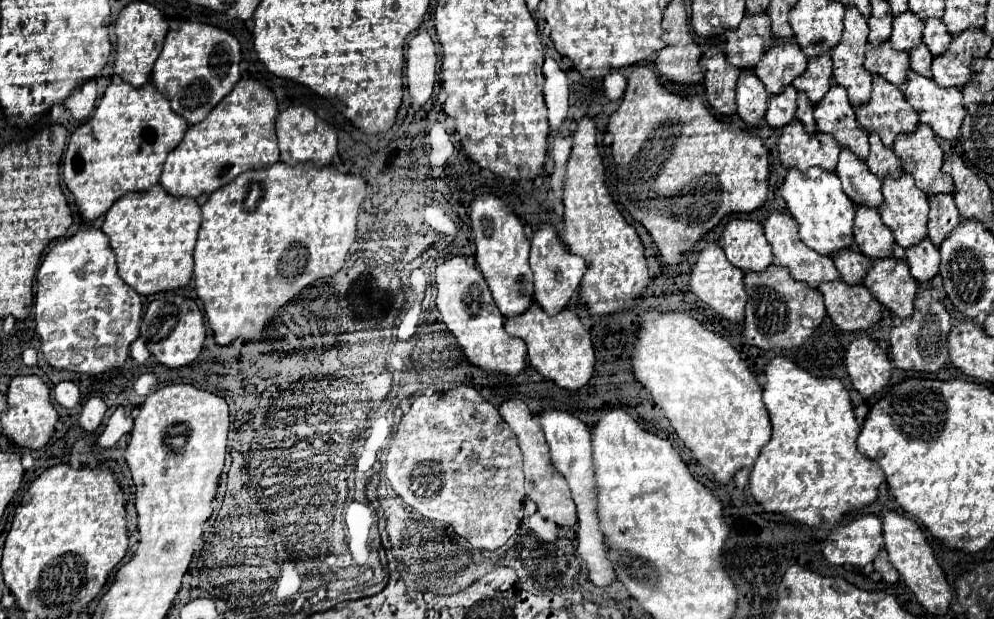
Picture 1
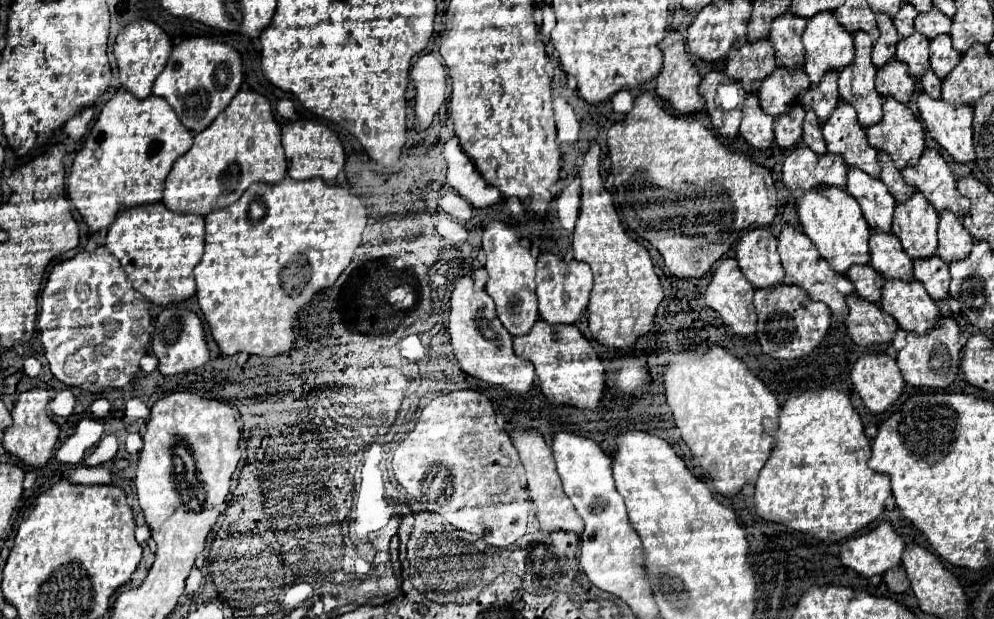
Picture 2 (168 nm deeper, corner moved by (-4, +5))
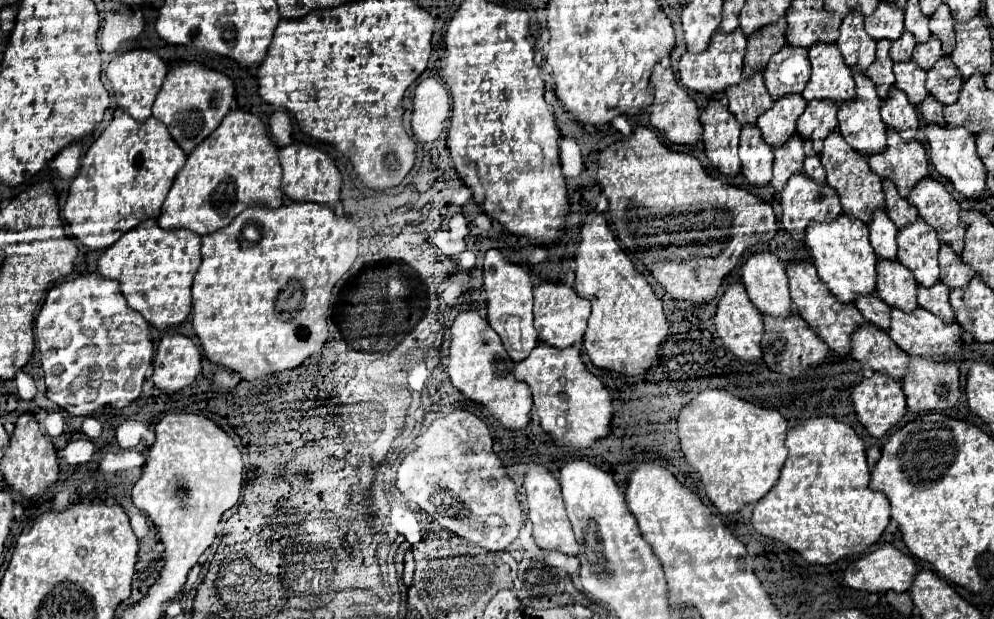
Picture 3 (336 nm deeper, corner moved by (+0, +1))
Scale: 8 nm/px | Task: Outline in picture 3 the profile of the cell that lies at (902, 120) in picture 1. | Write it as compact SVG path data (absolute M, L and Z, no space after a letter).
M887 132L887 150L869 156L869 166L881 178L893 180L897 192L907 198L911 186L929 174L927 154L921 142L905 142L899 132Z

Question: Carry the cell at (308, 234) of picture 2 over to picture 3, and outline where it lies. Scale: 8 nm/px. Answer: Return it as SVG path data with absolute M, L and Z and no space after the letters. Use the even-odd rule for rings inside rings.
M285 200L285 204L281 204L279 208L267 208L263 204L251 204L249 208L245 208L239 216L233 218L233 222L229 226L225 226L223 230L217 230L215 234L207 234L201 238L201 268L197 270L195 274L195 280L193 280L191 293L193 299L192 305L192 326L195 328L195 334L199 336L199 342L203 346L203 352L205 356L227 368L227 370L235 370L239 372L245 380L255 380L255 378L263 378L267 374L273 374L273 372L281 372L281 370L287 370L287 368L297 368L299 364L303 364L311 354L319 352L329 336L329 330L327 327L327 312L330 308L330 300L332 296L332 290L337 284L337 280L351 268L351 264L355 262L357 258L357 244L359 244L359 228L355 226L355 222L349 218L349 216L341 216L337 218L337 214L333 212L333 208L329 208L327 204L317 204L317 202L293 202L293 200ZM249 224L255 224L259 228L259 240L257 242L249 242L245 236L243 236L243 228L247 228Z

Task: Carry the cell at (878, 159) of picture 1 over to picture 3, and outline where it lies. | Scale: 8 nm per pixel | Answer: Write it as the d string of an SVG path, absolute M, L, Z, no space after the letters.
M883 180L883 190L885 190L885 206L887 206L887 214L889 218L895 222L897 228L917 220L917 210L915 206L911 206L905 198L899 196L895 184L891 180Z

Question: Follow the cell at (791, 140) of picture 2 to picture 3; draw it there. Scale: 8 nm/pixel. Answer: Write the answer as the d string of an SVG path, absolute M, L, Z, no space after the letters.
M793 134L785 144L775 146L773 154L775 154L775 164L773 164L771 184L775 186L775 190L783 190L783 186L787 184L787 178L791 174L803 170L805 152L803 152L803 144L801 144L799 134Z

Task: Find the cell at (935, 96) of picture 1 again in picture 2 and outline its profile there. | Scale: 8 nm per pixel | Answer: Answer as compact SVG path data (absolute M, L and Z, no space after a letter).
M921 92L915 100L921 120L931 138L959 164L973 164L973 108L947 106L943 100L935 100Z

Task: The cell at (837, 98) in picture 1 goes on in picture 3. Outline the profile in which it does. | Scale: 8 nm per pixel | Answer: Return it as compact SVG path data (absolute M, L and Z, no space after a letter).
M833 130L825 138L823 152L821 152L821 164L827 172L827 182L831 182L831 186L837 190L837 194L841 198L841 206L843 206L845 214L855 216L863 222L869 222L871 212L875 208L885 208L885 192L881 186L881 178L871 172L871 168L867 166L867 158L863 158L863 154L855 154L855 150L851 150L851 146L847 146L847 142L839 134L839 130Z

